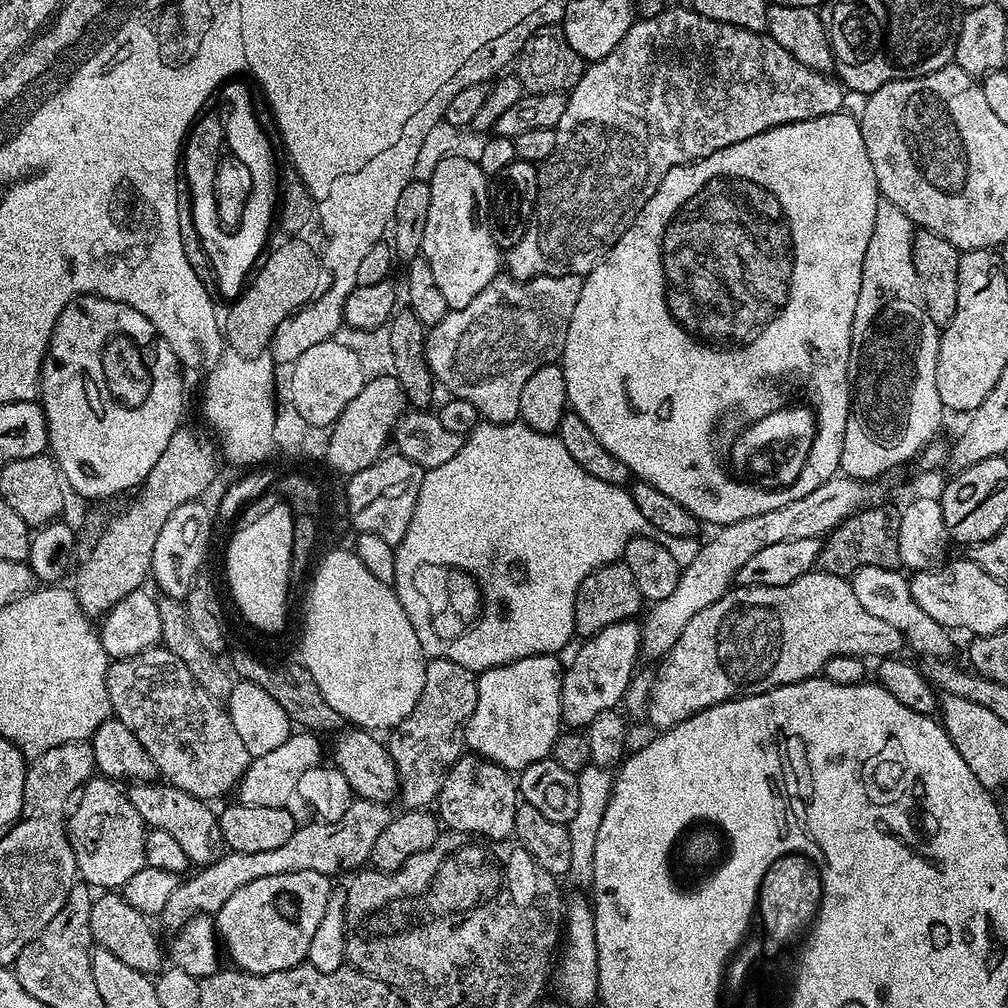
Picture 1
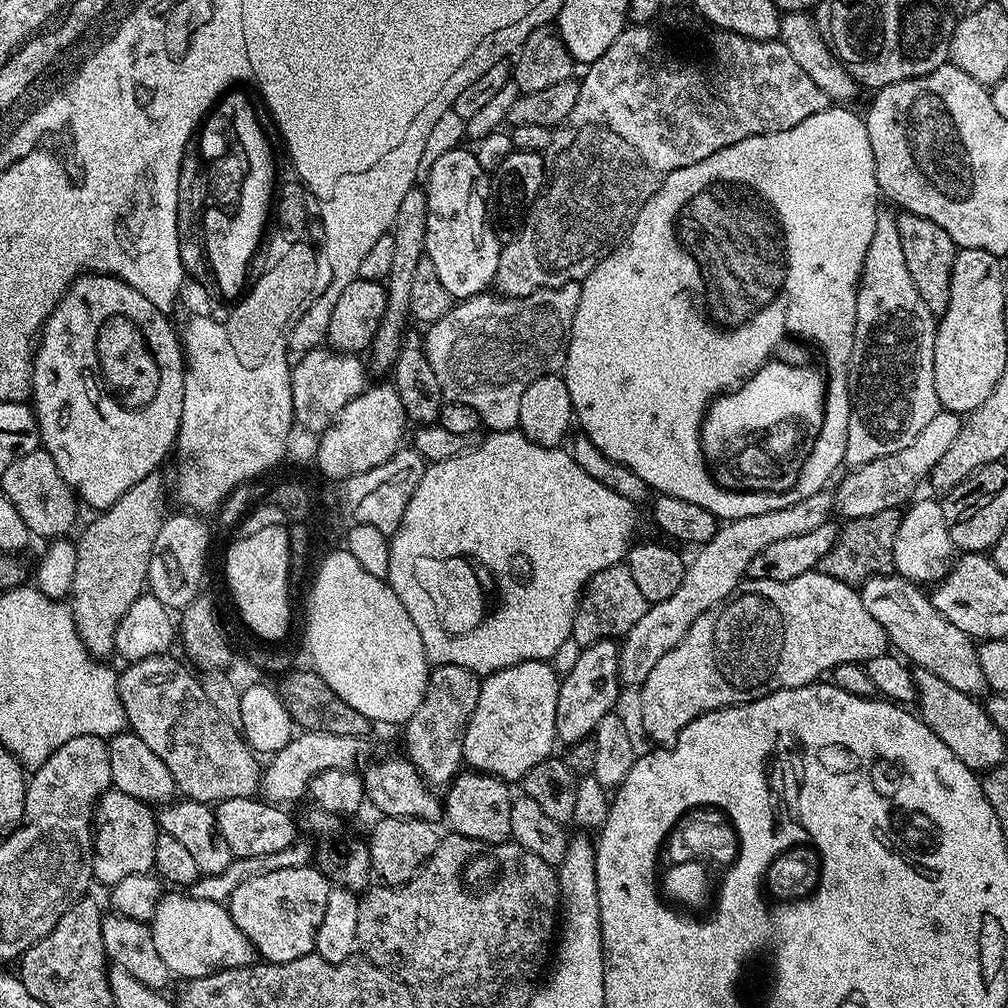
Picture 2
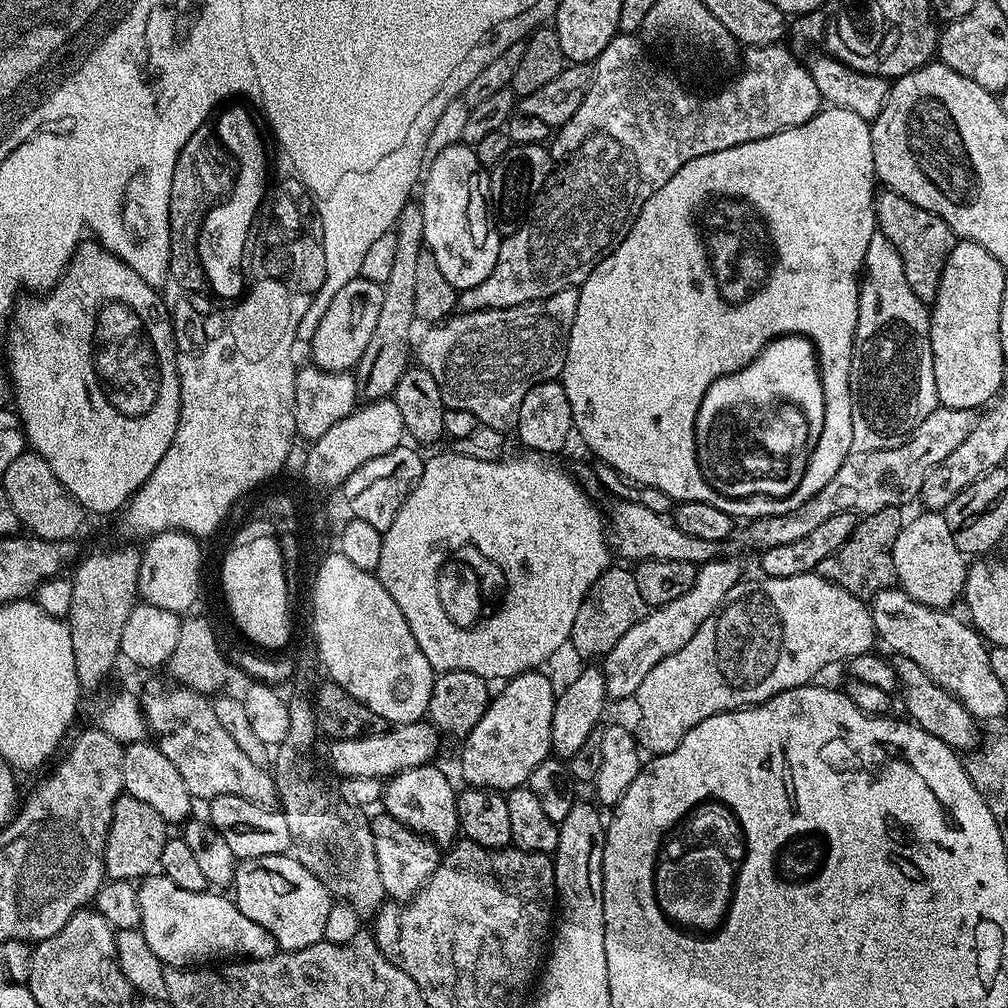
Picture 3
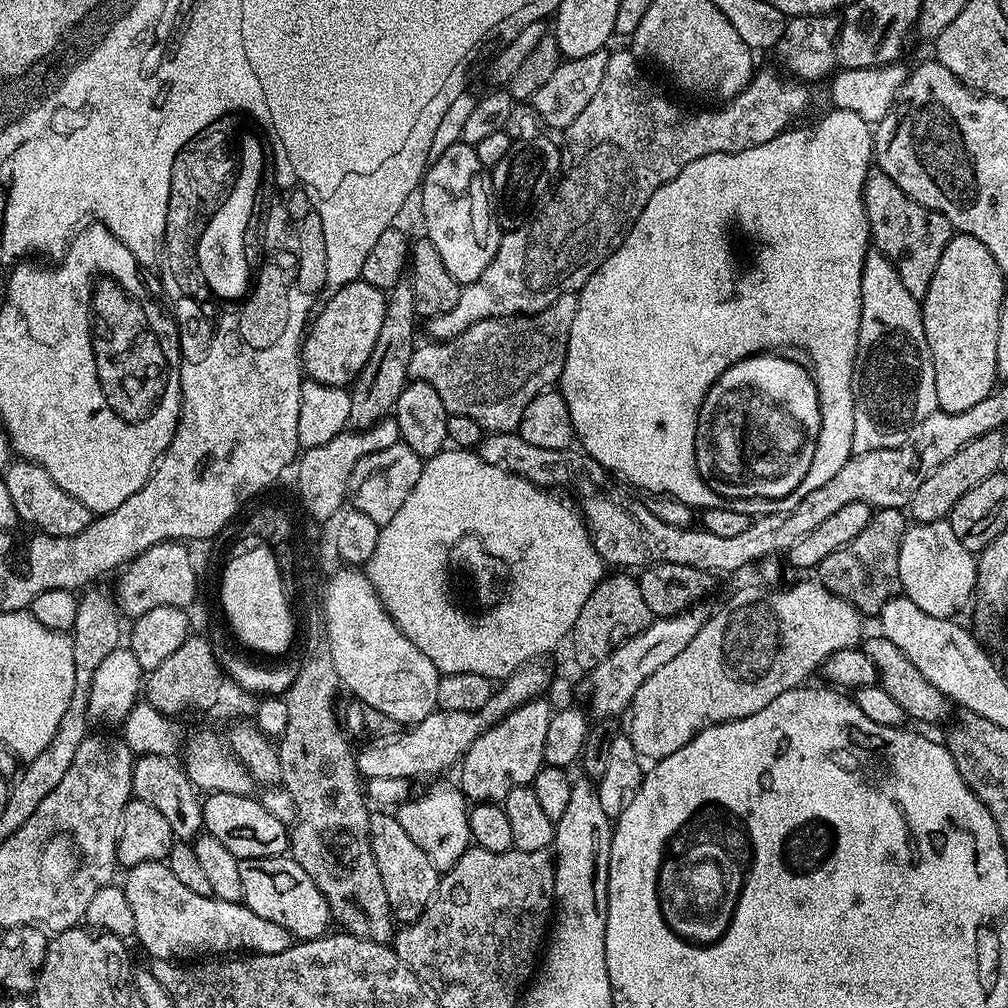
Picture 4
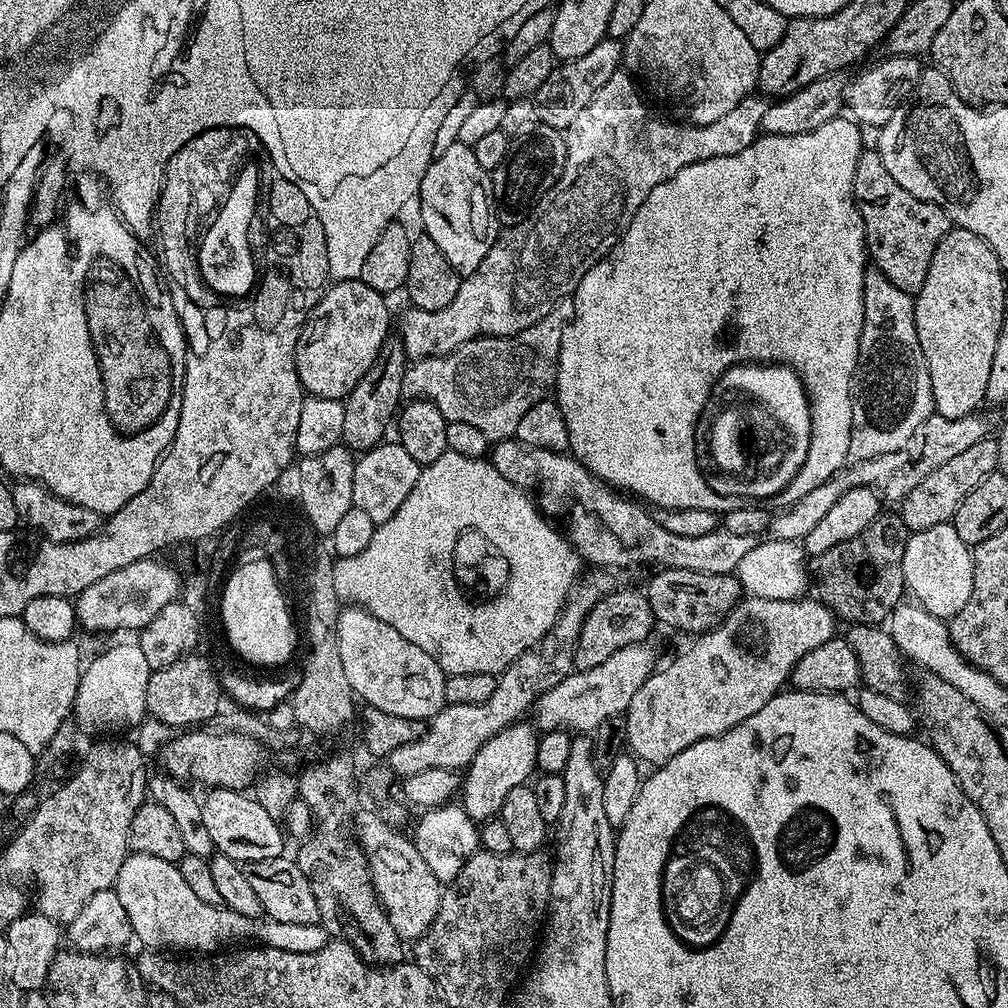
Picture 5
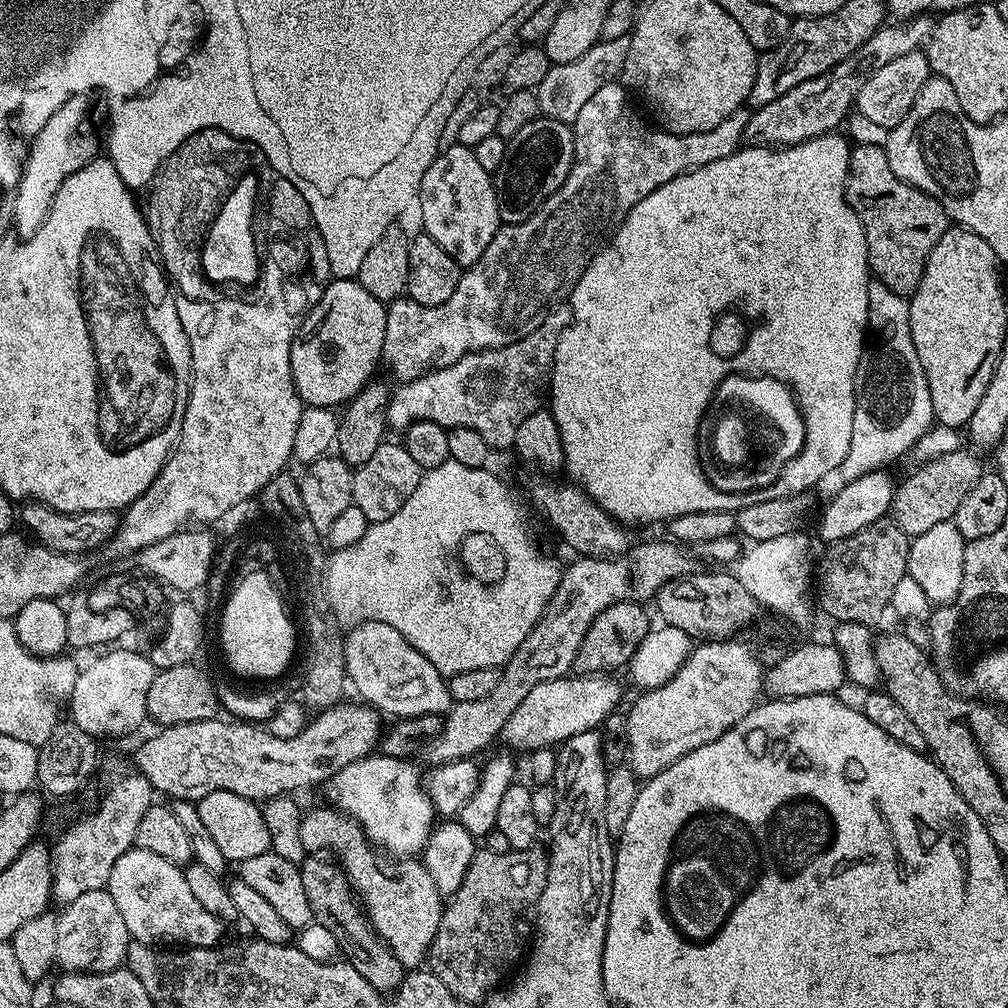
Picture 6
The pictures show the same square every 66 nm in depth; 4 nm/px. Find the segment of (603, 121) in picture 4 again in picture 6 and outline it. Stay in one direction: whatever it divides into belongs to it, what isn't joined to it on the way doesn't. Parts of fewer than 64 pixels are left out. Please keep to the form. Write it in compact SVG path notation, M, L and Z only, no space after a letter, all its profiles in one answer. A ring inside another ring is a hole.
M613 82L597 90L590 102L582 106L575 124L571 125L574 138L572 169L560 189L537 212L530 214L520 224L501 224L496 229L490 246L482 250L478 262L467 265L461 271L458 290L442 302L442 306L422 306L407 298L397 298L387 305L386 332L383 363L397 376L397 381L413 380L425 376L436 368L448 368L467 352L480 352L483 348L501 348L510 342L526 338L526 334L538 330L557 301L564 302L572 295L572 288L592 261L592 257L604 247L612 233L628 216L628 212L646 194L666 186L684 172L693 172L718 158L726 158L741 147L749 113L741 110L726 122L718 122L714 130L694 134L674 134L647 124L632 109L629 93L623 83Z

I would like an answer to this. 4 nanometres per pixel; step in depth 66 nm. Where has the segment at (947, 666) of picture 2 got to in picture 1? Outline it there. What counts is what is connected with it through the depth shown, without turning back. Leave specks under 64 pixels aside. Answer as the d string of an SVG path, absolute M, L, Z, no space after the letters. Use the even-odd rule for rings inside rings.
M866 566L851 576L850 583L854 595L858 597L858 602L862 602L864 609L870 610L870 614L877 618L883 618L889 626L895 626L904 636L909 649L920 652L921 657L951 657L953 654L952 640L948 637L951 636L949 629L934 622L934 618L930 618L930 614L926 614L926 610L922 610L922 606L914 602L914 594L910 594L908 585L909 577L903 574L905 575L900 570L882 570L878 566Z

